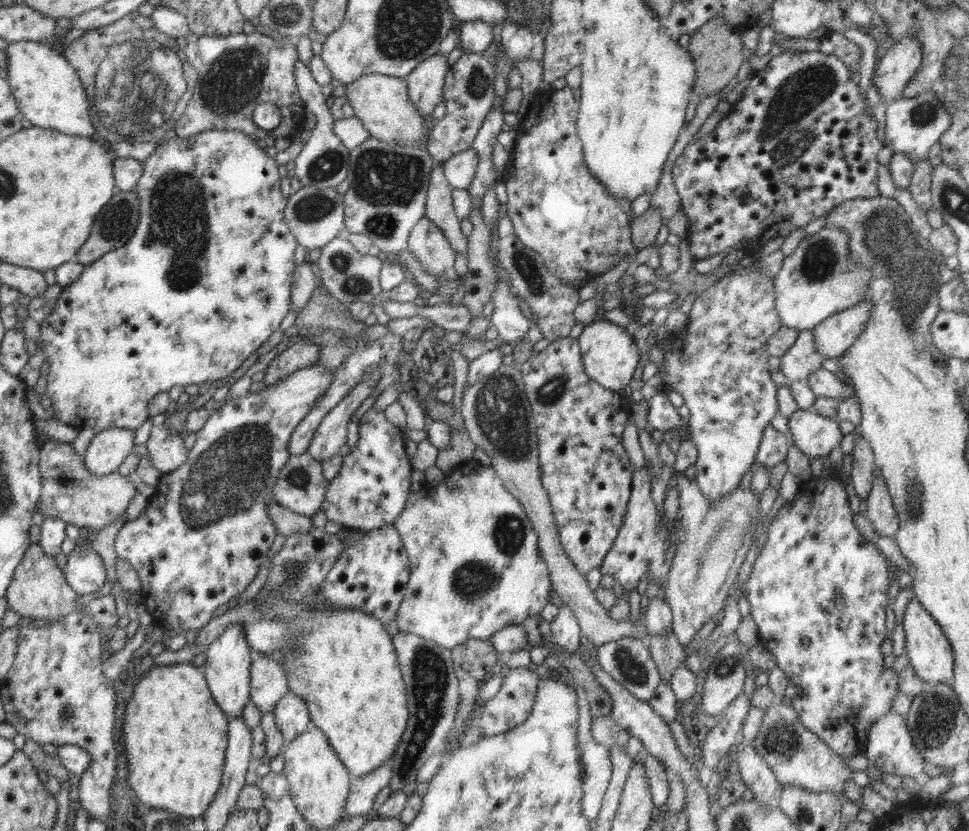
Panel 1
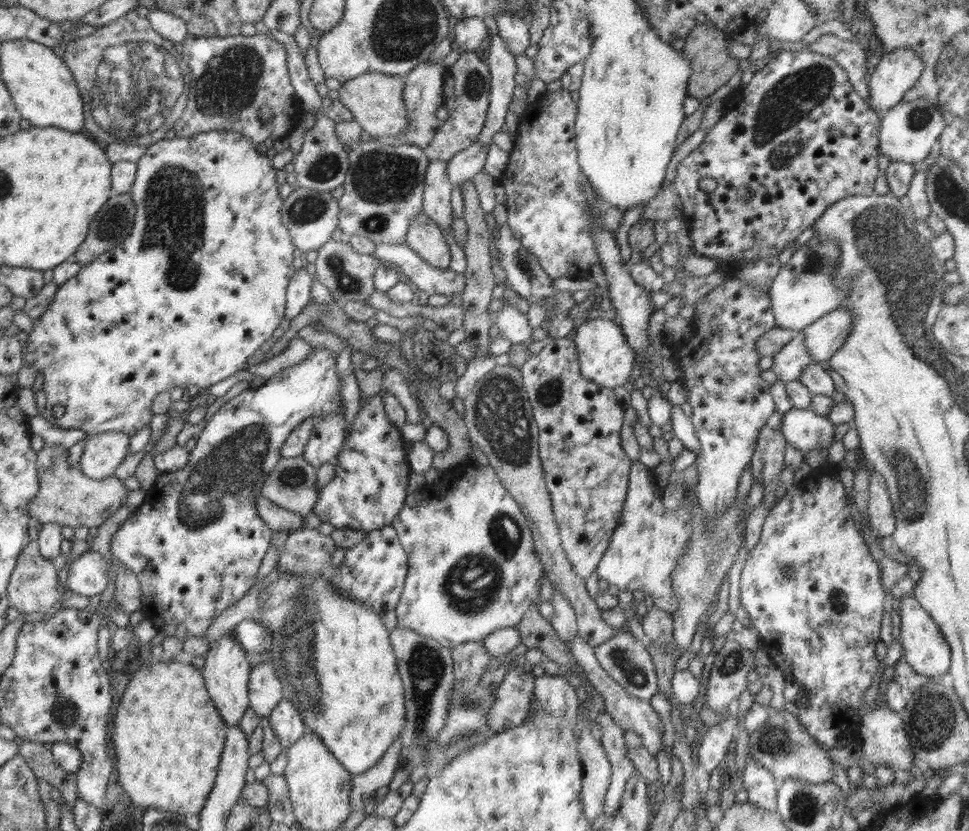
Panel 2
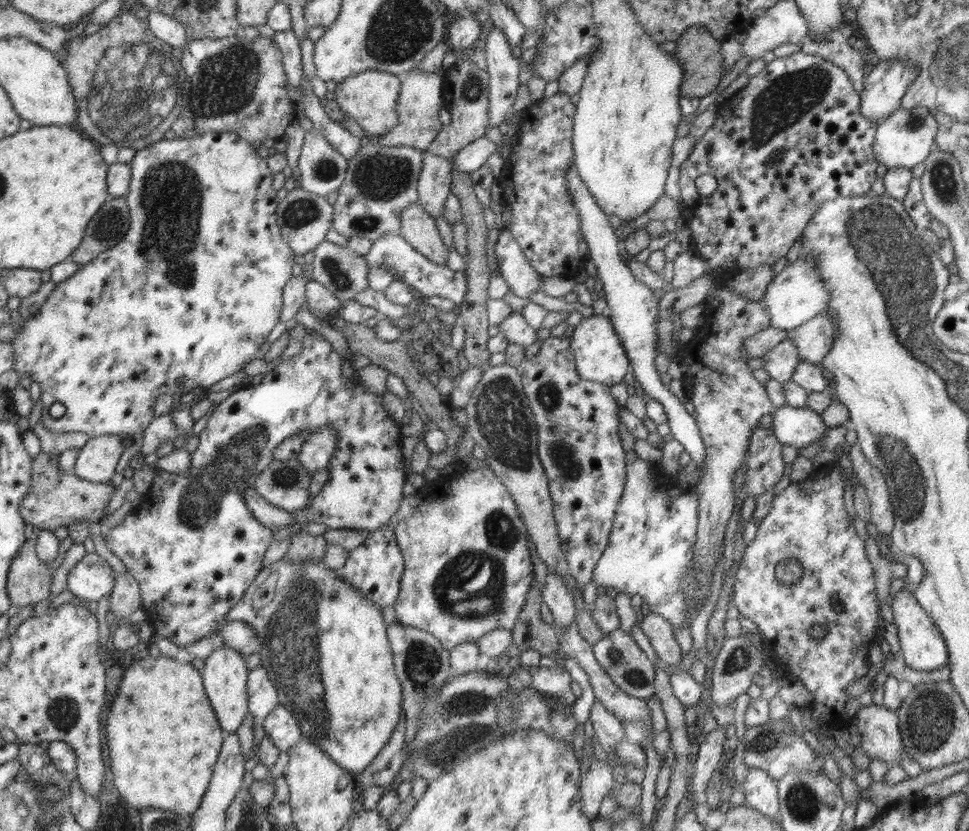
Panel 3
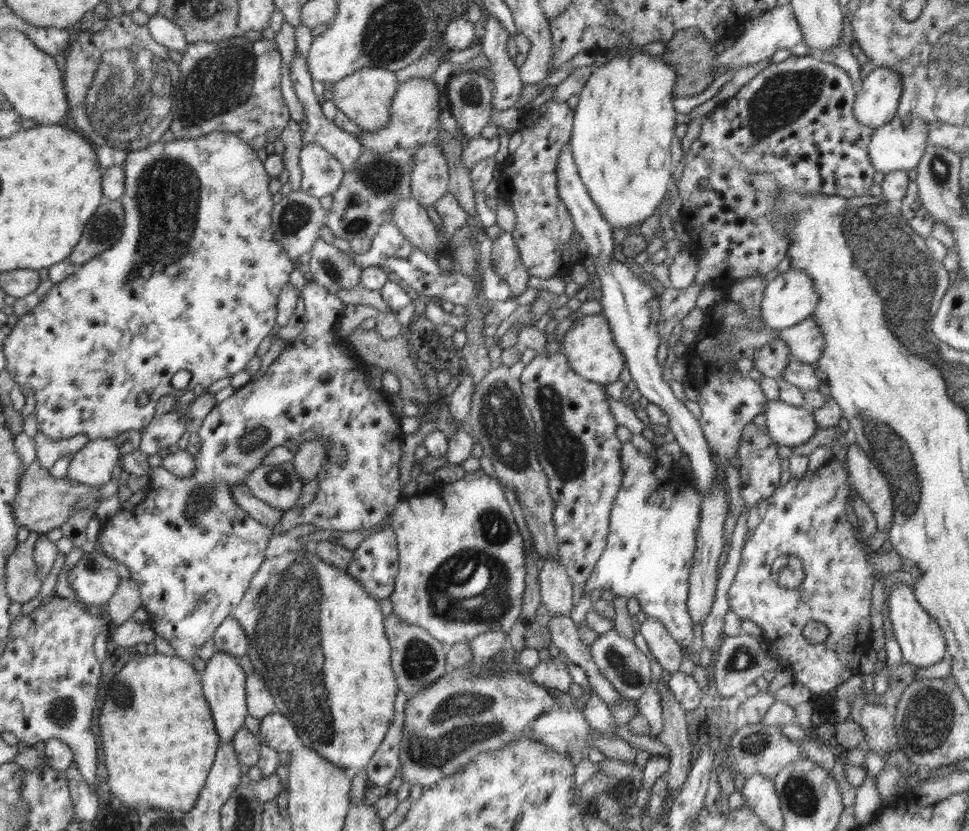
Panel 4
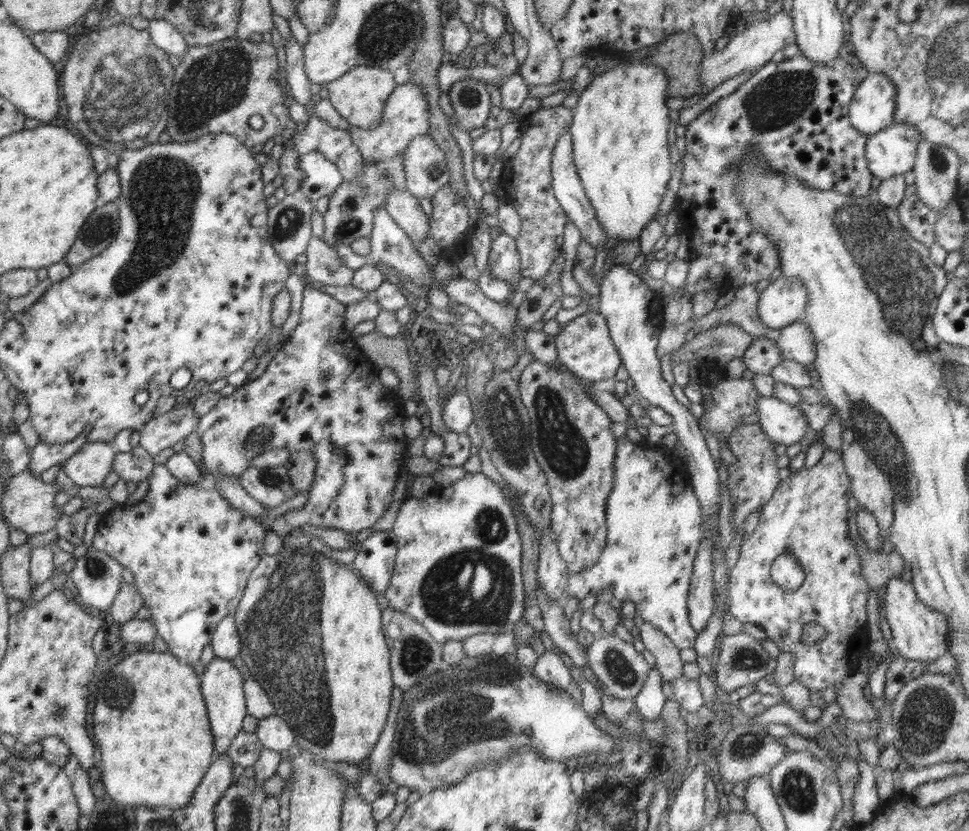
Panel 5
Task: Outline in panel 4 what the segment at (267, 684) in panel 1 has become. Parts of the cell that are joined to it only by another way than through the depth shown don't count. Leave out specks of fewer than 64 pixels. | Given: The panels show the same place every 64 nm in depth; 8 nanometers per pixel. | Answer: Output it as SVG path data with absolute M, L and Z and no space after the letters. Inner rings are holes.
M253 671L247 676L245 692L247 711L250 716L261 719L267 714L276 711L274 696L258 671Z

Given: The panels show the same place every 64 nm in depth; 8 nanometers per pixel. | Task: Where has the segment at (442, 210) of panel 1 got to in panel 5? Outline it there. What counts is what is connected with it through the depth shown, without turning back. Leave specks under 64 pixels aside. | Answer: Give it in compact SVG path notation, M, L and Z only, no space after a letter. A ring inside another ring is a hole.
M419 137L403 154L406 188L416 198L432 198L449 182L450 170L444 152L430 137Z

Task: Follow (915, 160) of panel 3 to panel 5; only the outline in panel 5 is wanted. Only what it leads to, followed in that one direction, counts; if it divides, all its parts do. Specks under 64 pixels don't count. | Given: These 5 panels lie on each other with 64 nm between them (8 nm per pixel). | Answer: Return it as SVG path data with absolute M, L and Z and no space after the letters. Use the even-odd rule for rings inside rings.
M893 122L878 131L877 134L868 137L867 140L868 143L865 149L866 163L868 163L870 171L872 171L872 176L881 178L883 181L912 170L918 155L918 146L925 139L922 131L918 131L918 127L906 122Z

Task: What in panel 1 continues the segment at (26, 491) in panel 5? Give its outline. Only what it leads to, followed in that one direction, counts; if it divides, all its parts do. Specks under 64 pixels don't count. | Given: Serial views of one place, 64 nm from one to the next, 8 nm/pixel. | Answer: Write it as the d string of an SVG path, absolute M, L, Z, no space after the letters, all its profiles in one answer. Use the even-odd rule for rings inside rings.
M54 440L44 442L38 467L42 473L42 492L36 512L41 512L44 518L58 517L64 519L66 524L72 523L81 528L102 530L126 512L128 503L139 492L134 482L118 471L102 476L90 473L84 466L83 456L76 455L70 443Z

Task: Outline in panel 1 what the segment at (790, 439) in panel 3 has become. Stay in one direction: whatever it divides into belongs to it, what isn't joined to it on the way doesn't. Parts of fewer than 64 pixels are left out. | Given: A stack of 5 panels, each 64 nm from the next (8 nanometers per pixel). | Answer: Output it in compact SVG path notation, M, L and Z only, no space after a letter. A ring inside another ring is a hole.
M800 408L788 418L792 444L809 458L823 459L824 456L829 456L836 446L840 446L843 435L838 424L836 419Z

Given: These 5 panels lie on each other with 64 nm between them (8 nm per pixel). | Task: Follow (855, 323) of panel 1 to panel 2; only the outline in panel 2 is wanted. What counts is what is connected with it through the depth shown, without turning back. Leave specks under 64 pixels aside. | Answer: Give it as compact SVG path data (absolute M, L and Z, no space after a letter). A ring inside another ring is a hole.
M836 309L803 328L804 343L814 362L828 361L850 336L854 315L848 309Z

